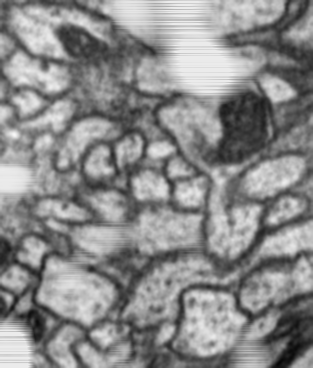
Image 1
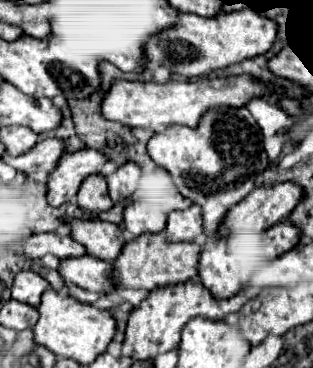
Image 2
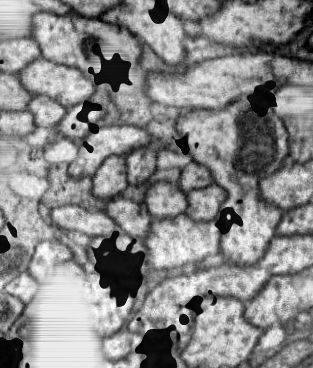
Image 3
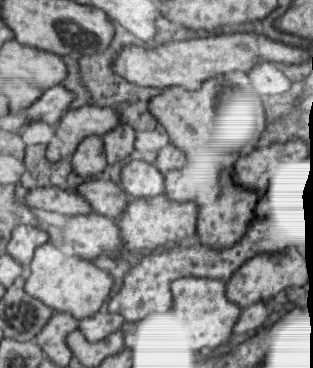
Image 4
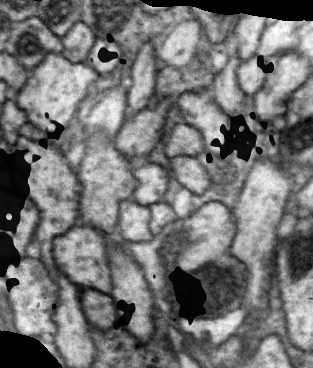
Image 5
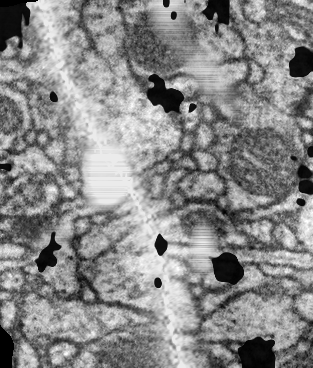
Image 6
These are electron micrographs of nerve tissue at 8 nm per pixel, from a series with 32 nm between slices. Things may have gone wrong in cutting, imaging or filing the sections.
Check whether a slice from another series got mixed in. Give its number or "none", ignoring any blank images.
6

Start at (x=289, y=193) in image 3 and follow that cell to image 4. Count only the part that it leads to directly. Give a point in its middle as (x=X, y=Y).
(x=266, y=167)

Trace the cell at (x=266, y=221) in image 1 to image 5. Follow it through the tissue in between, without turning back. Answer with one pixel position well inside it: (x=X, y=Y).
(x=98, y=307)

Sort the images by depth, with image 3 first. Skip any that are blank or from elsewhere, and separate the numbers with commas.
3, 4, 1, 2, 5

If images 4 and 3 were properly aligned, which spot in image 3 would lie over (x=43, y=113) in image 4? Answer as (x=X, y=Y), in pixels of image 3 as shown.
(x=65, y=130)

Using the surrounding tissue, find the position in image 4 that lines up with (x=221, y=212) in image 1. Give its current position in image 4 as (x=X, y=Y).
(x=210, y=202)

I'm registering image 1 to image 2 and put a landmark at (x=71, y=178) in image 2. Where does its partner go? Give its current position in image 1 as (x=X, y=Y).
(x=76, y=142)

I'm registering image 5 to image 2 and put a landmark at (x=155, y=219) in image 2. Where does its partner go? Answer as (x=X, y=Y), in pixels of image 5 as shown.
(x=145, y=196)

